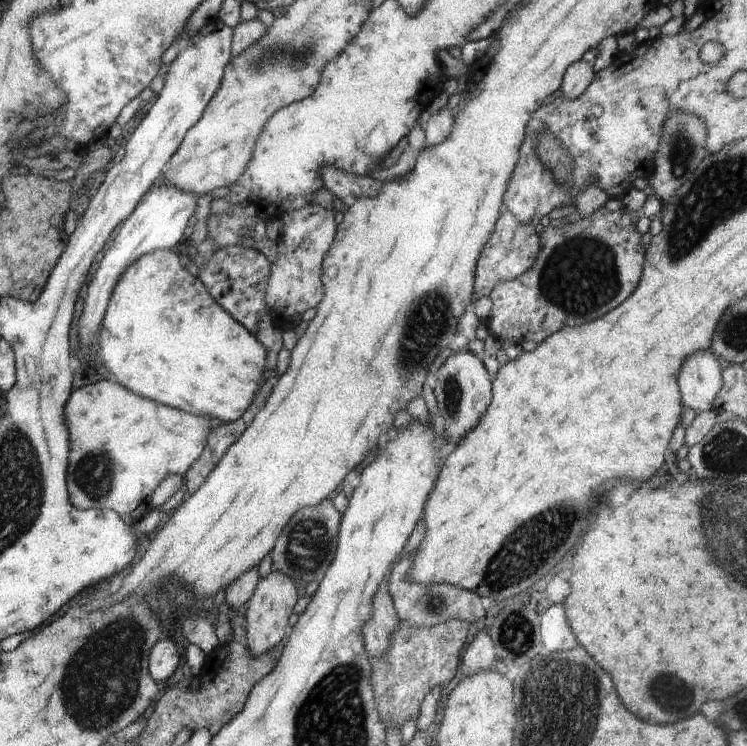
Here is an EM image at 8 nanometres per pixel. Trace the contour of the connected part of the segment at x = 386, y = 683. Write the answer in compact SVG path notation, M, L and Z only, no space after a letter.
M402 620L398 630L392 634L392 644L386 660L370 658L368 655L372 666L370 682L376 712L385 728L388 728L388 724L398 724L400 728L406 720L416 720L424 696L436 686L446 686L456 676L468 632L470 623L463 620L448 620L432 628L412 628Z

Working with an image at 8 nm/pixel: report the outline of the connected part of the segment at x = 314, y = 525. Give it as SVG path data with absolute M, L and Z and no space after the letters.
M326 499L316 506L304 507L295 512L270 553L272 571L286 574L301 590L302 584L314 581L320 583L337 549L342 515L338 508L336 501Z

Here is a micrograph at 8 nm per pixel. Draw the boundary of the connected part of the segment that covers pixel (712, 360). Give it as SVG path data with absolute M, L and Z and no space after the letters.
M700 350L688 356L678 376L683 408L701 414L714 409L714 400L722 390L722 368L712 350Z

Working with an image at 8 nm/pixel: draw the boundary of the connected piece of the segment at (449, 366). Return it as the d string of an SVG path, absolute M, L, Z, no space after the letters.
M468 350L450 355L437 370L436 376L437 383L433 391L438 404L438 415L444 420L444 436L446 436L448 444L458 444L472 428L476 428L476 424L480 422L480 418L488 412L488 407L492 400L492 387L490 378L488 377L489 374L479 357L474 356Z

